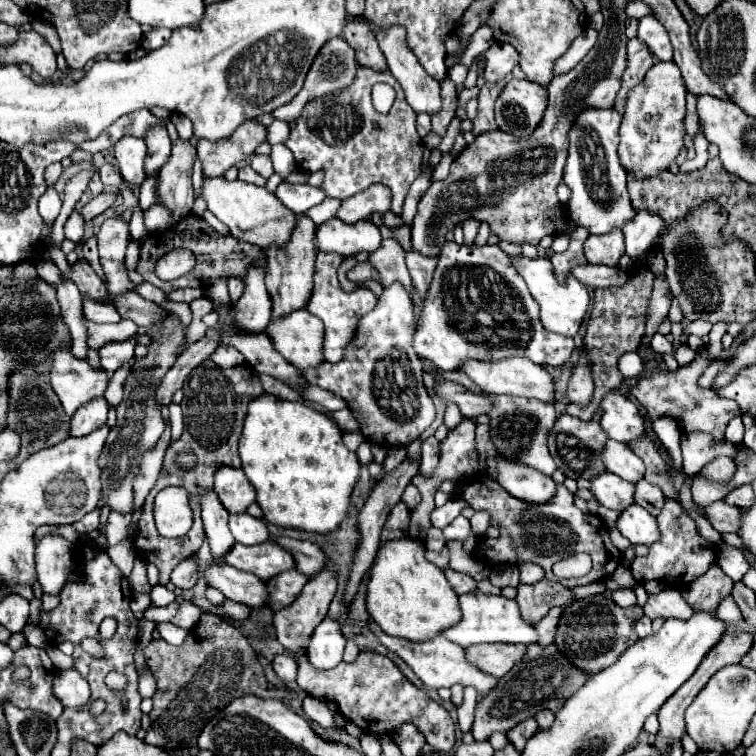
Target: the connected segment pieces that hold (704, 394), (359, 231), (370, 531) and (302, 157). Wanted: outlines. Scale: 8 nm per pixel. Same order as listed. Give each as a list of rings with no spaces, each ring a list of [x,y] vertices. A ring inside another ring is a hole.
[[[726,322],[714,324],[708,334],[709,340],[714,340],[714,342],[710,342],[710,346],[704,346],[698,352],[696,360],[690,362],[688,366],[682,366],[676,372],[646,374],[646,376],[638,378],[636,386],[630,392],[646,408],[650,420],[656,420],[658,416],[672,416],[676,422],[682,420],[682,432],[694,432],[694,430],[696,432],[708,432],[716,440],[720,440],[724,436],[726,424],[734,416],[740,416],[740,408],[738,408],[738,404],[734,400],[720,398],[714,390],[702,390],[702,388],[698,388],[696,380],[708,368],[710,360],[722,352],[722,336],[726,334],[726,330],[728,330],[728,324]]]
[[[332,218],[316,228],[318,250],[338,252],[340,256],[354,256],[358,252],[374,252],[382,244],[380,230],[374,222],[360,220],[356,224],[344,224]]]
[[[406,458],[394,472],[382,474],[380,482],[374,486],[370,498],[366,500],[366,504],[364,504],[360,516],[358,516],[358,528],[360,528],[362,540],[360,540],[360,546],[358,546],[358,550],[356,550],[356,554],[354,554],[352,572],[350,572],[350,578],[348,578],[348,582],[346,582],[346,596],[344,596],[346,604],[352,602],[352,598],[354,598],[356,590],[358,590],[358,584],[360,584],[364,572],[366,572],[366,570],[372,566],[372,562],[374,562],[374,556],[376,556],[376,550],[378,550],[380,530],[382,530],[382,526],[384,526],[384,522],[386,522],[386,518],[388,518],[390,508],[392,508],[396,502],[400,502],[400,496],[402,496],[404,488],[410,484],[410,480],[412,480],[416,474],[418,474],[418,464],[416,464],[416,462],[410,462],[410,460]]]
[[[358,66],[354,82],[346,90],[314,98],[304,106],[300,118],[290,122],[286,146],[292,150],[302,170],[324,170],[320,188],[328,198],[344,200],[372,184],[384,184],[392,192],[390,212],[396,216],[402,214],[408,188],[421,173],[424,152],[422,138],[416,132],[416,112],[406,104],[396,78],[390,72],[378,72],[364,66]],[[378,82],[386,82],[396,90],[396,100],[388,114],[380,114],[372,106],[372,86]]]

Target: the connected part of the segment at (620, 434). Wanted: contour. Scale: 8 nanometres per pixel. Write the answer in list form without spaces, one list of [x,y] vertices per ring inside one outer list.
[[[618,390],[606,392],[606,396],[600,402],[600,408],[604,412],[600,426],[612,440],[630,444],[630,442],[646,436],[644,420],[640,416],[636,404],[628,398],[620,396]]]

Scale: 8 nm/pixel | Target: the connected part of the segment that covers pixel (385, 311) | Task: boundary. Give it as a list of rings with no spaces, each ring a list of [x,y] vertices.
[[[394,282],[384,288],[376,308],[362,318],[356,340],[346,348],[346,358],[342,362],[324,362],[318,368],[302,370],[308,384],[344,398],[360,424],[362,436],[384,448],[408,446],[410,436],[420,436],[436,416],[432,398],[422,384],[422,362],[412,348],[414,326],[412,300],[406,288]]]

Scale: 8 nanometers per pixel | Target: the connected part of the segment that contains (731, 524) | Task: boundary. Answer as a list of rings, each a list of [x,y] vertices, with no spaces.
[[[720,502],[720,504],[710,504],[706,506],[706,512],[710,516],[710,522],[712,526],[724,534],[724,532],[732,532],[732,534],[738,534],[740,530],[740,524],[742,524],[742,510],[738,506],[730,506],[726,502]]]

